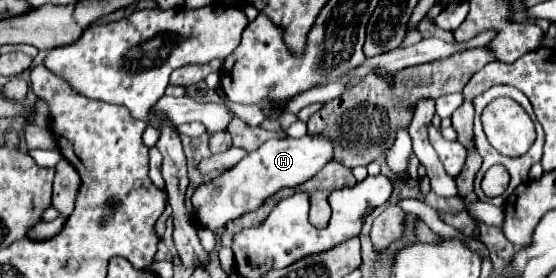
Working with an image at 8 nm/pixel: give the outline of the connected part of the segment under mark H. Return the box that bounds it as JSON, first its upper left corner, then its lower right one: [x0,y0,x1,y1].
[191,136,333,230]

